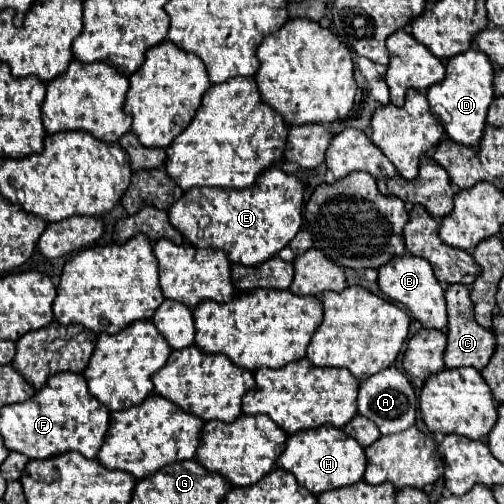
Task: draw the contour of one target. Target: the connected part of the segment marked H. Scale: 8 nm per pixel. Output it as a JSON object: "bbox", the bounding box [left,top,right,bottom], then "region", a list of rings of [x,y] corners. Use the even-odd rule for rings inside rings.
{"bbox":[275,425,365,495],"region":[[[323,425],[319,429],[307,429],[289,435],[285,449],[277,457],[275,465],[279,469],[287,469],[289,473],[293,473],[299,485],[303,485],[313,495],[319,495],[323,491],[347,487],[361,481],[365,471],[365,453],[353,437],[345,435],[341,429]]]}

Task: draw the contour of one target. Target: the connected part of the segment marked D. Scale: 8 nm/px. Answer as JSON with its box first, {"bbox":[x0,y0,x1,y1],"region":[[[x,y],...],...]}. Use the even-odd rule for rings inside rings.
{"bbox":[427,49,495,147],"region":[[[467,49],[465,53],[459,53],[447,59],[445,69],[447,73],[443,83],[435,83],[435,87],[427,89],[430,111],[445,127],[445,133],[451,141],[459,145],[477,147],[483,135],[483,129],[487,125],[487,109],[495,97],[493,95],[493,65],[487,59],[487,55],[483,55],[481,51]]]}

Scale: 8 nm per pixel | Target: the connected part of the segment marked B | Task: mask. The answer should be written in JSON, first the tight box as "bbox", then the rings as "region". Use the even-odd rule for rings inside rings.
{"bbox":[379,255,447,329],"region":[[[401,255],[399,259],[391,259],[391,263],[385,263],[379,267],[379,289],[383,295],[387,295],[391,301],[403,305],[423,327],[427,329],[445,329],[447,325],[447,311],[445,311],[445,297],[443,287],[433,275],[433,269],[427,259],[413,257],[413,255]]]}

